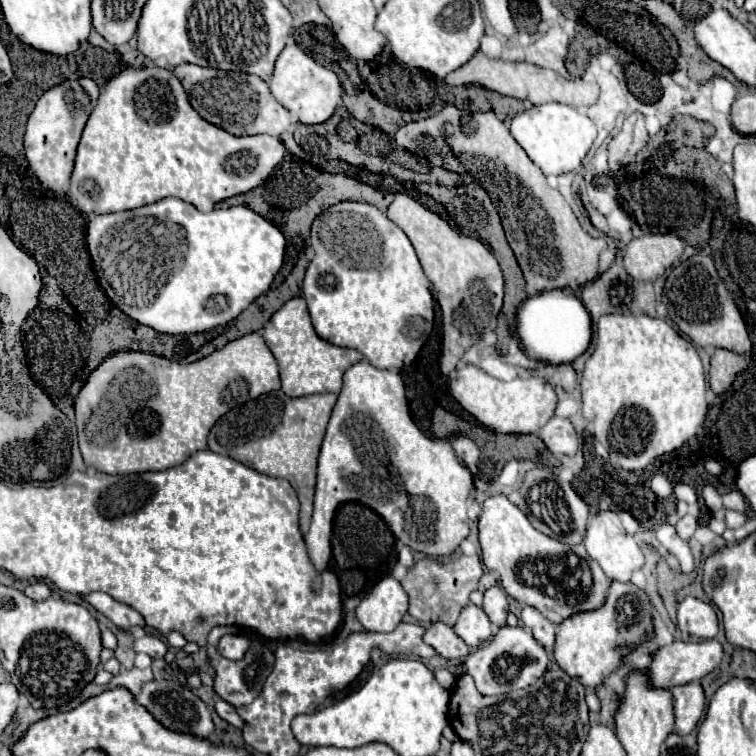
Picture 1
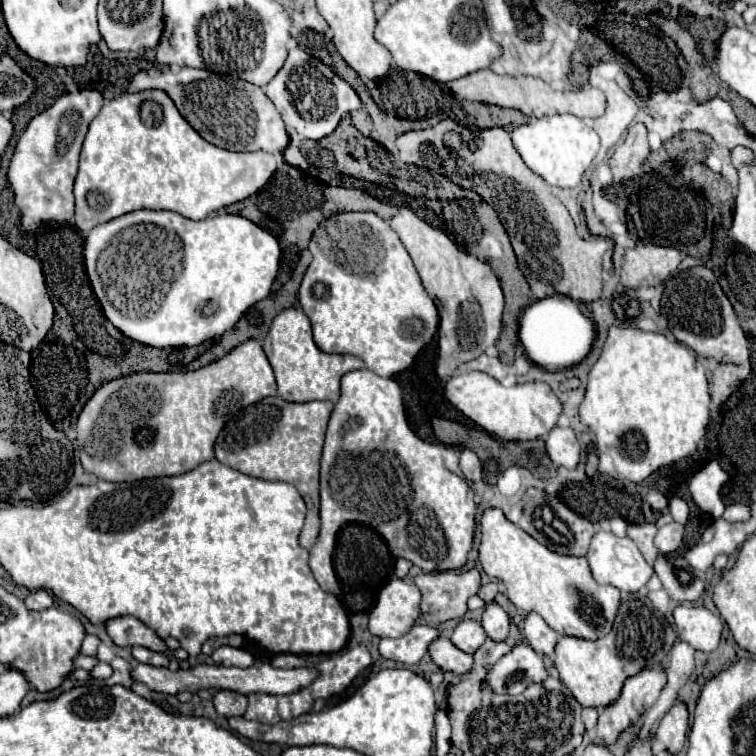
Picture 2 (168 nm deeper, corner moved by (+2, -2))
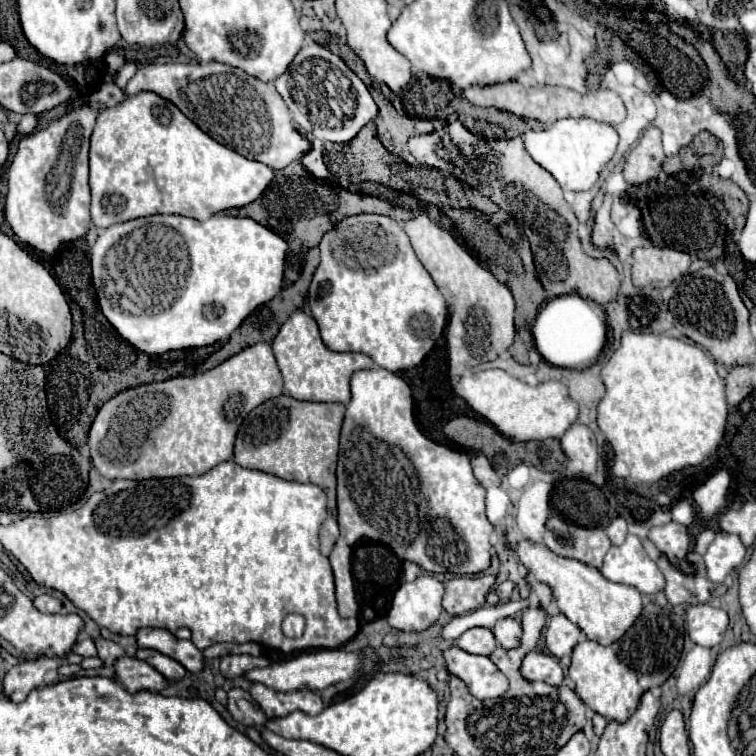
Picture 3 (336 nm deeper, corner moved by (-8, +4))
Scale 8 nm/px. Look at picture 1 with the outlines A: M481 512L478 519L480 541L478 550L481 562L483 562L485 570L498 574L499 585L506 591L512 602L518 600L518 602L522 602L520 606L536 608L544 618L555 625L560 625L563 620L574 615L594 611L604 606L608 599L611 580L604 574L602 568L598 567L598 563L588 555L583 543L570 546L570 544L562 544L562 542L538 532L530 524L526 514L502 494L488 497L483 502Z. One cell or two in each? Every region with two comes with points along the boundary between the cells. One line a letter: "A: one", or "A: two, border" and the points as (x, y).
A: one

